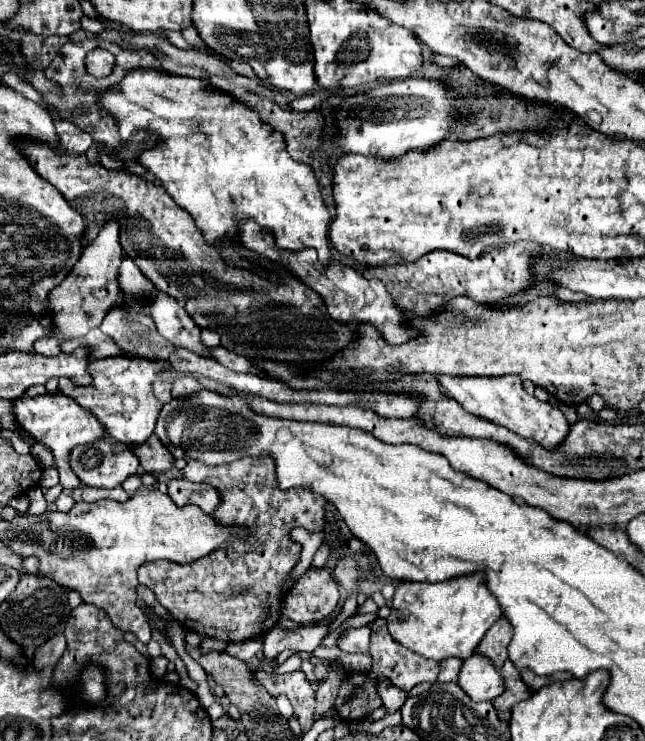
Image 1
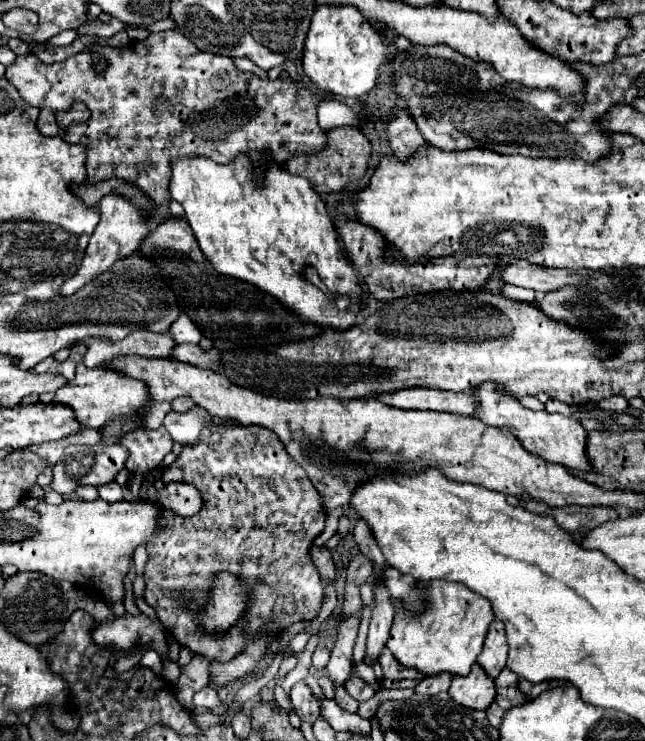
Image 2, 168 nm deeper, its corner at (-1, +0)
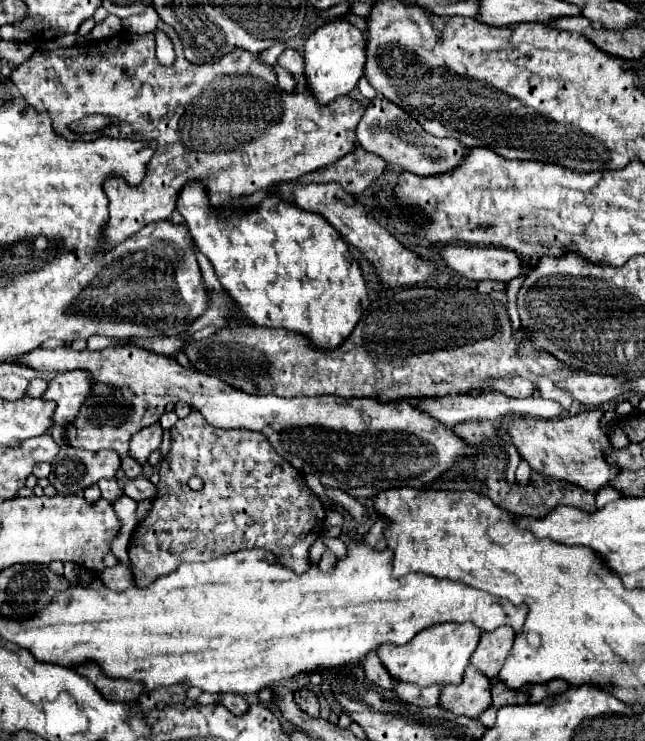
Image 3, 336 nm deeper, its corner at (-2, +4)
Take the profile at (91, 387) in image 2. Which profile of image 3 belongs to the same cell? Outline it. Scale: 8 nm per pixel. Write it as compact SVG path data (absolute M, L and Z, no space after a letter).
M72 370L72 372L58 374L54 378L54 382L48 384L48 388L42 396L44 400L56 402L54 422L70 424L72 420L76 420L80 414L80 408L90 398L94 384L96 384L96 380L92 380L92 372Z

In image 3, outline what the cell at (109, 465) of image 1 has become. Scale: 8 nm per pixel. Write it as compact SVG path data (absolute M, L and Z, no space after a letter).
M62 446L52 462L48 476L58 494L82 494L86 486L100 478L114 478L120 468L120 456L114 450L88 452L72 446Z

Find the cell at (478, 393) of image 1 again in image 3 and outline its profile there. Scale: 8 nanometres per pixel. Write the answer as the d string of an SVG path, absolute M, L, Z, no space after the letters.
M588 410L574 416L550 420L512 414L508 424L508 436L516 446L520 458L526 460L534 472L572 482L596 494L618 474L618 468L604 460L604 450L610 446L610 442L606 432L600 428L600 418L602 410Z

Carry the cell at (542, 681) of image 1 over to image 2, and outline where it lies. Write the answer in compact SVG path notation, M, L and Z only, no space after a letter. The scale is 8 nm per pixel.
M519 680L519 690L531 700L531 698L537 698L541 692L549 690L551 688L551 682L541 682L541 684L531 684L529 680Z

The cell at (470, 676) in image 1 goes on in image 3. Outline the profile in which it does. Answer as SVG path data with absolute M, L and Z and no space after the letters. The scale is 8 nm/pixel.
M468 666L460 684L446 684L442 688L440 704L454 714L478 718L480 712L484 712L484 708L488 708L492 702L490 688L492 682L480 670Z

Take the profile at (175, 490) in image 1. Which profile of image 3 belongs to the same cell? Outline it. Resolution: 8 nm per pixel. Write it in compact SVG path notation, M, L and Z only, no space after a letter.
M142 476L128 480L124 486L124 494L134 500L152 500L152 498L156 498L156 492L158 492L158 488Z

